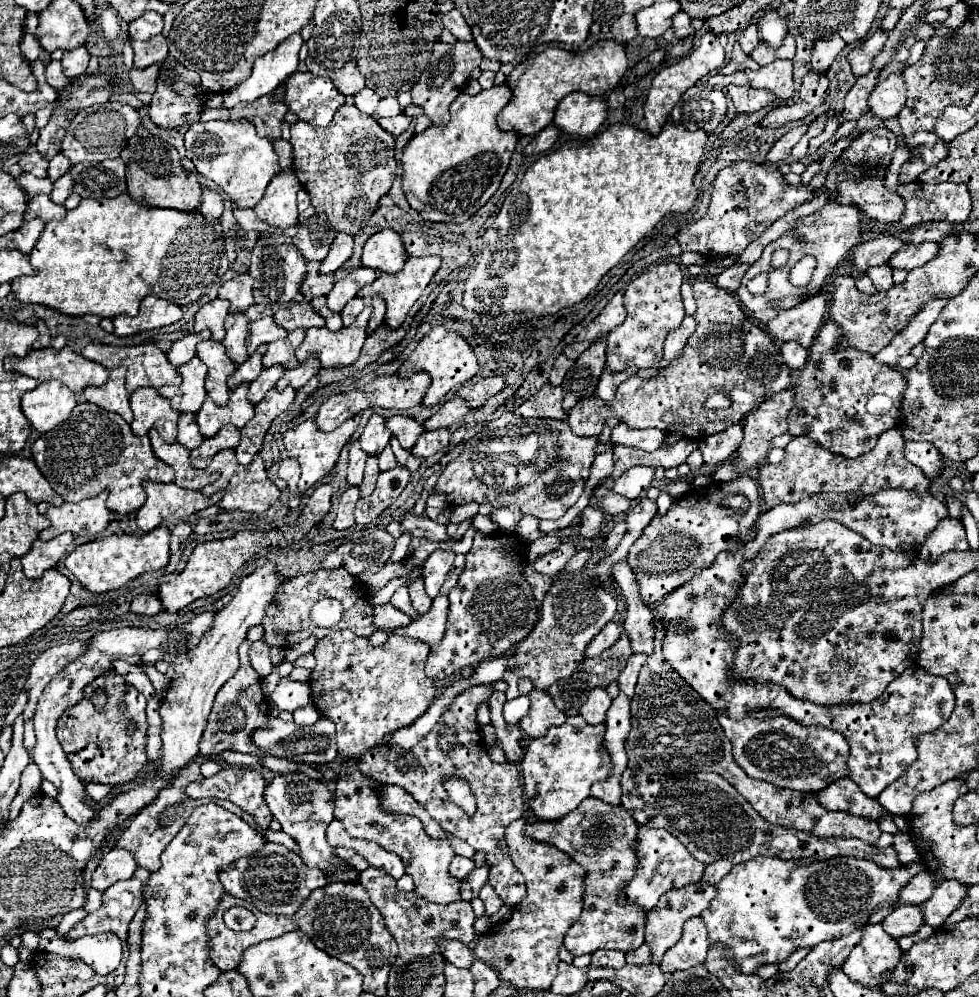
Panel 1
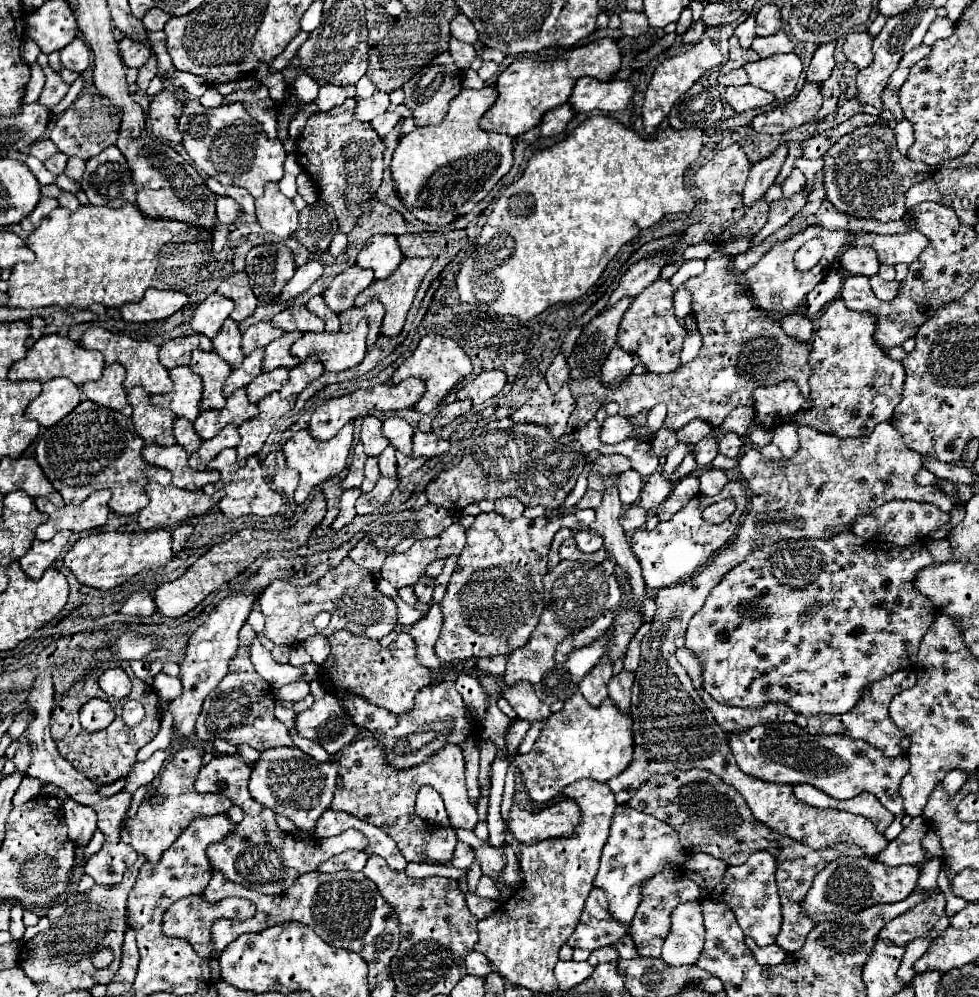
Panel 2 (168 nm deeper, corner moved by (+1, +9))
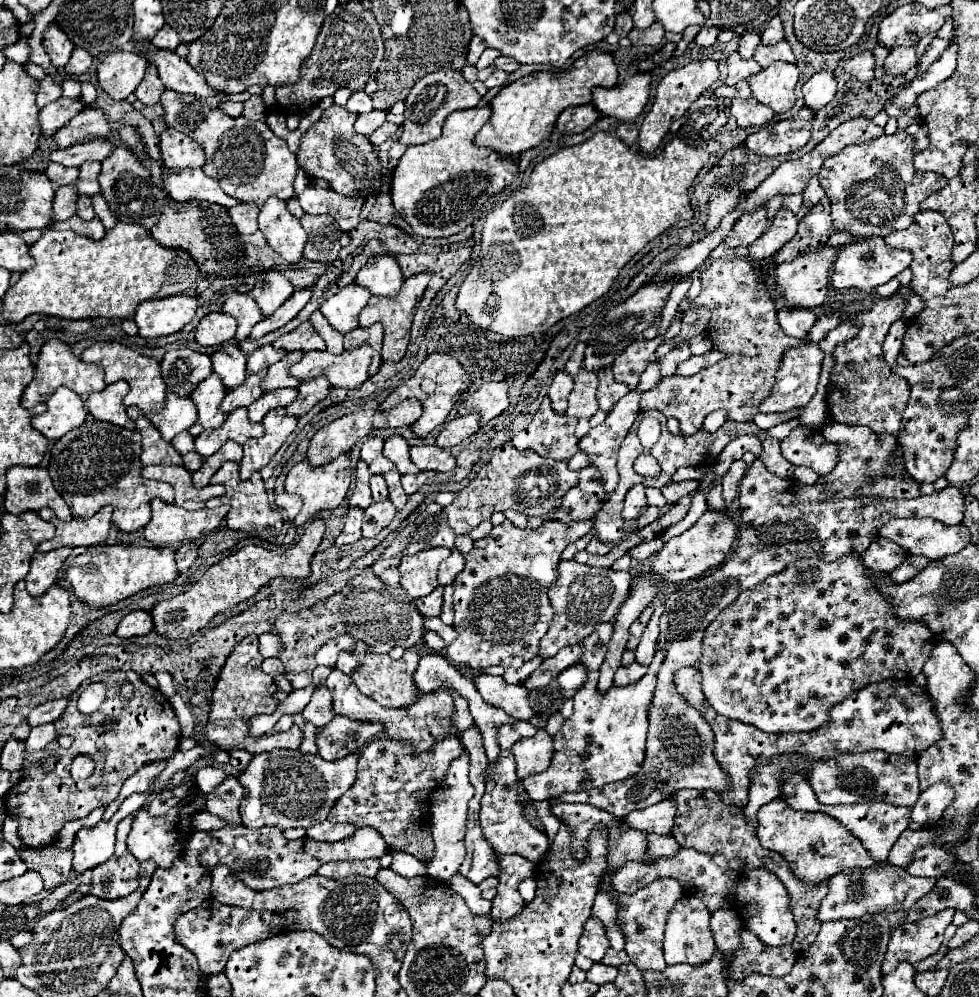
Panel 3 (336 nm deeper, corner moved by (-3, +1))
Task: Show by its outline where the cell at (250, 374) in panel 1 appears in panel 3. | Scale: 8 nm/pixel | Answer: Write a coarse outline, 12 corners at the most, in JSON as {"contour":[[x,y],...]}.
{"contour":[[266,370],[250,374],[222,400],[224,414],[250,406],[262,396]]}

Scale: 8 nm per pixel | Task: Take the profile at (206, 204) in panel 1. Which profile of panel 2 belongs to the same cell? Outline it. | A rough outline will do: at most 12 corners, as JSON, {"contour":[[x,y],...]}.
{"contour":[[228,196],[216,198],[218,222],[232,224],[240,206]]}

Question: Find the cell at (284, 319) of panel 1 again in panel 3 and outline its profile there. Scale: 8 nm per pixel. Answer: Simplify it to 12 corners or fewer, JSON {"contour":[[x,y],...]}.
{"contour":[[304,322],[280,336],[274,348],[286,352],[326,350],[324,340]]}

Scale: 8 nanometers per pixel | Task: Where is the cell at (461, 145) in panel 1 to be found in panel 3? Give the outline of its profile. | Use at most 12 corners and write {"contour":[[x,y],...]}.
{"contour":[[488,106],[452,112],[408,146],[392,204],[418,236],[472,224],[516,178],[474,144]]}

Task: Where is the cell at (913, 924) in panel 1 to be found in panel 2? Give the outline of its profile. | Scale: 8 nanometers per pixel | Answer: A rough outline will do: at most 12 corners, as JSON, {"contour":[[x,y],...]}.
{"contour":[[932,892],[896,916],[880,938],[904,946],[944,916],[944,894]]}

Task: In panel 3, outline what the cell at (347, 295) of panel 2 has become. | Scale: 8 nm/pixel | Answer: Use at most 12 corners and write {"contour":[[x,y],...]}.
{"contour":[[348,284],[320,306],[336,332],[358,326],[358,314],[372,294]]}

